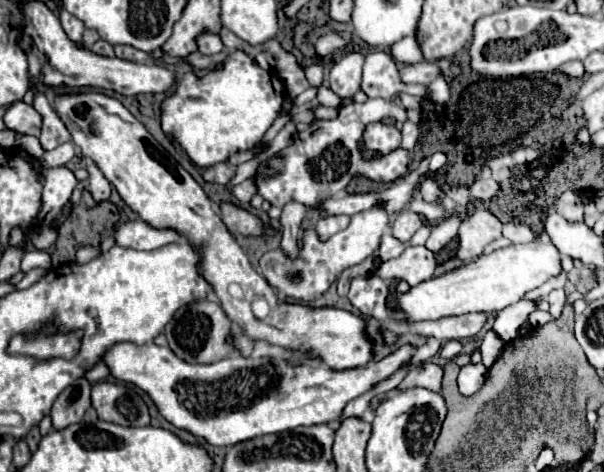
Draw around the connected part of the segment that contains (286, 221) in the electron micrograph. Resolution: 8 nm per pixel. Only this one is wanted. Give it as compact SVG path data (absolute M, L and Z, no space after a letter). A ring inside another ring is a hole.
M289 202L287 206L283 206L283 214L281 214L281 252L285 252L285 256L289 256L291 260L295 260L299 256L297 232L299 232L299 224L301 224L305 212L307 212L307 208L299 202Z

